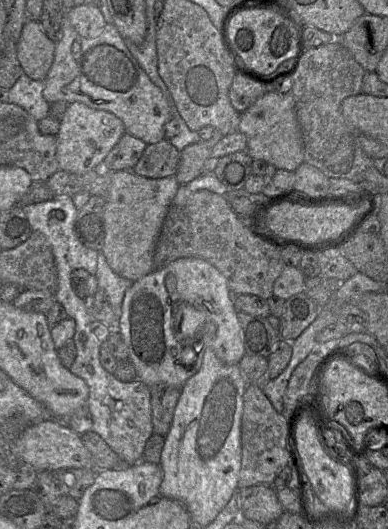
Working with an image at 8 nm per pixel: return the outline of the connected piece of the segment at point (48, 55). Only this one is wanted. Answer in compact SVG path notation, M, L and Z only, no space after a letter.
M27 21L17 43L17 58L24 73L44 81L54 60L55 42L44 33L39 22Z

